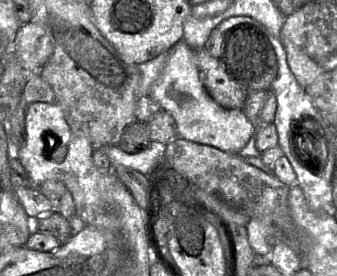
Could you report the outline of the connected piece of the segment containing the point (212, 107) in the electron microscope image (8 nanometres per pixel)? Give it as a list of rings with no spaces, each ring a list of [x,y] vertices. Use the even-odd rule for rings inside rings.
[[[184,40],[168,51],[166,66],[151,86],[149,95],[173,116],[179,136],[187,140],[228,152],[239,152],[255,135],[256,127],[243,109],[223,108],[210,96],[201,80],[194,50]]]

